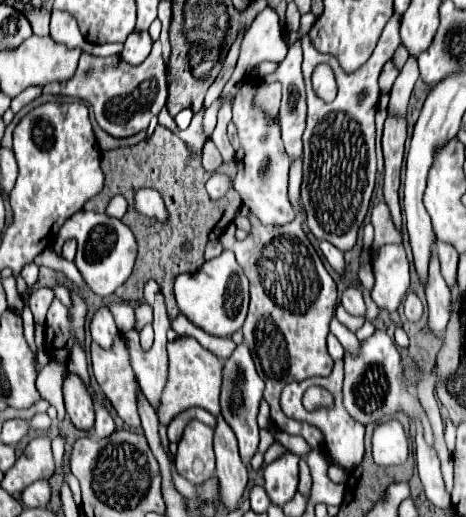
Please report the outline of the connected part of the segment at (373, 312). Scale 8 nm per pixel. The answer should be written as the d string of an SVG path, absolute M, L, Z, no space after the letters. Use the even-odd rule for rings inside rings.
M360 283L360 287L367 308L366 319L371 322L374 319L376 319L376 317L379 315L379 308L373 302L370 295L370 291L366 290L361 283Z

